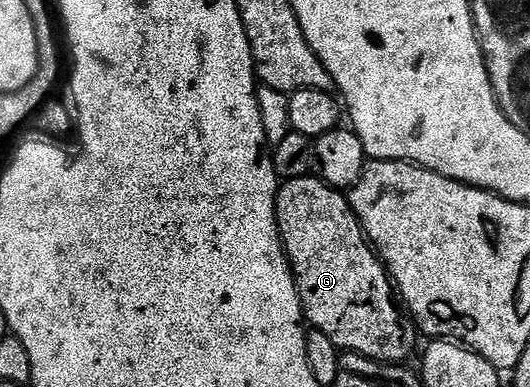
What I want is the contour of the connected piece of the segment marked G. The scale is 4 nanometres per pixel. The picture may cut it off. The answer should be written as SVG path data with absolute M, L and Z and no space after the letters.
M318 175L302 176L280 183L275 194L275 217L279 223L283 251L291 264L291 273L295 276L295 285L303 303L306 323L328 336L340 353L380 360L383 364L407 362L415 348L415 322L397 299L393 281L369 243L363 225L351 208L350 199L340 189L330 188Z

